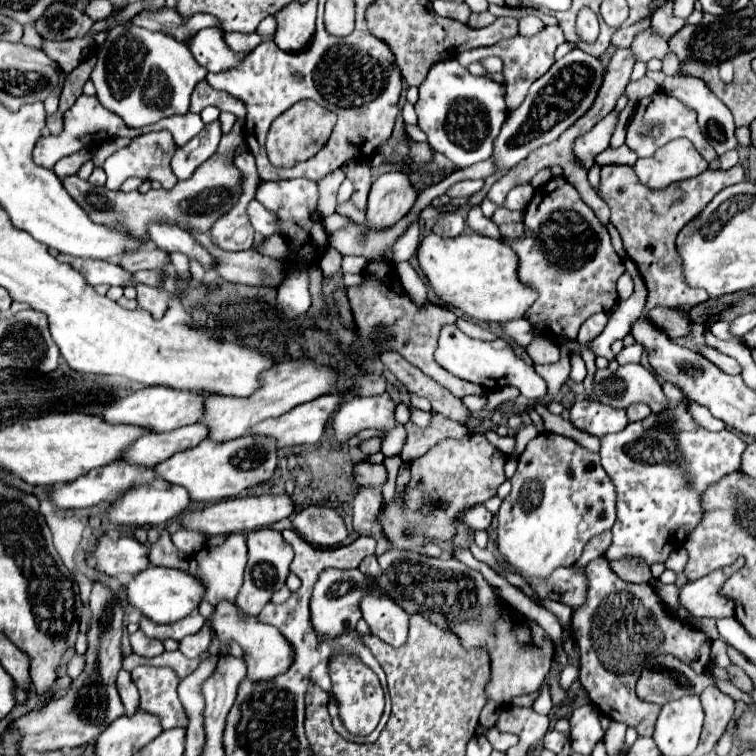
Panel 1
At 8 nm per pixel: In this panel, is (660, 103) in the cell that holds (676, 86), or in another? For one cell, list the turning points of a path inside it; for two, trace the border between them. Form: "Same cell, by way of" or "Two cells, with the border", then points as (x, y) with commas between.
Two cells, with the border (661, 90), (668, 96), (680, 100), (682, 104), (685, 104), (696, 113), (700, 132), (711, 144), (711, 147), (714, 147), (719, 157)

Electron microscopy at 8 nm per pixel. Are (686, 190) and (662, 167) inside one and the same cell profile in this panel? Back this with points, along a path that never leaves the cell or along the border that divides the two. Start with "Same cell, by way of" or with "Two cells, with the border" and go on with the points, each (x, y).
Two cells, with the border (633, 166), (638, 180), (646, 188), (655, 191), (666, 189), (676, 182), (698, 176), (698, 174), (705, 172), (709, 168)

